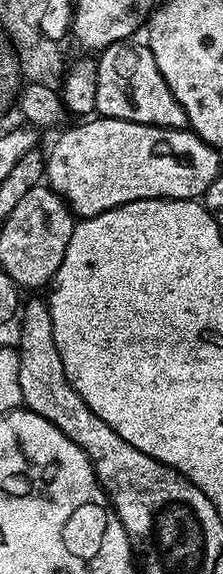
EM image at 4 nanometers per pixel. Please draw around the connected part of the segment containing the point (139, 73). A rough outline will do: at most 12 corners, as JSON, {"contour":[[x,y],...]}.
{"contour":[[147,44],[96,61],[96,113],[187,129]]}

